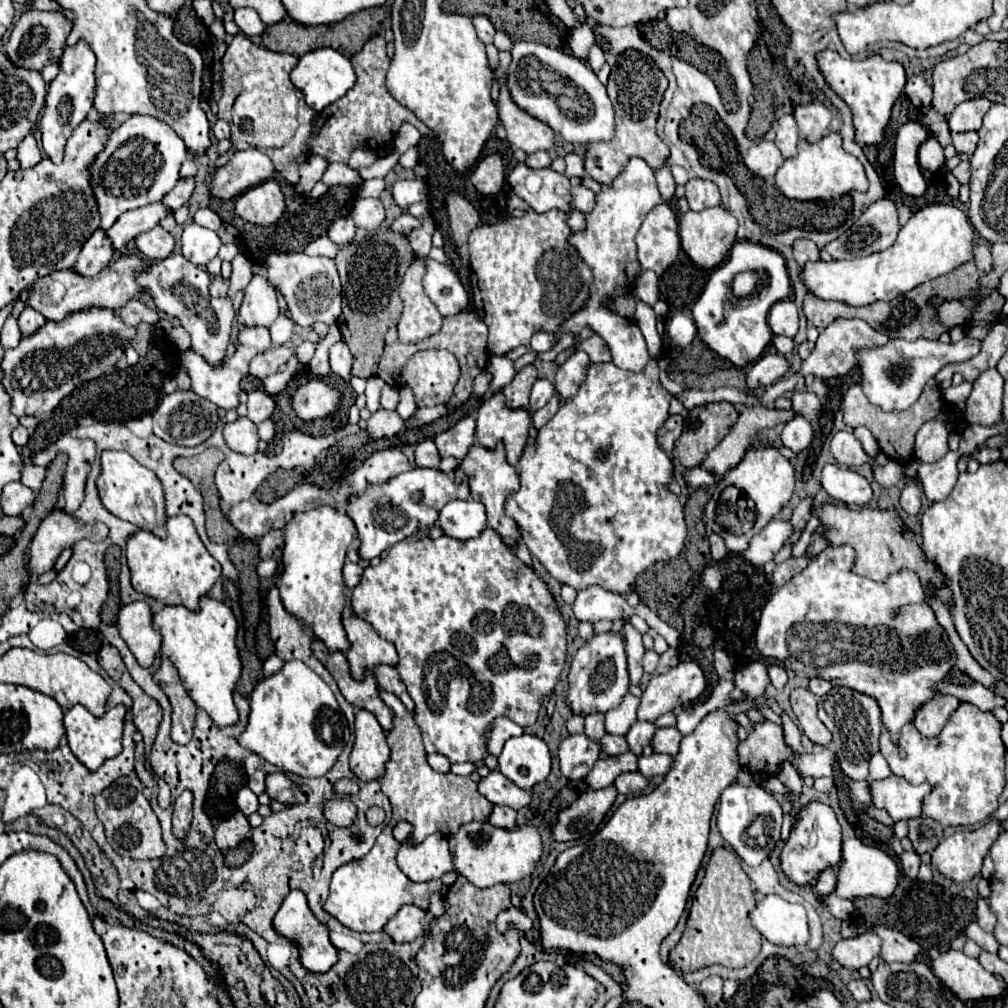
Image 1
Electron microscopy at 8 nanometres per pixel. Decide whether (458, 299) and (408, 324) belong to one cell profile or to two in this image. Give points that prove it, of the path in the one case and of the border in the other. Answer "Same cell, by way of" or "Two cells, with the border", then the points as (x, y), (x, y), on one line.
Two cells, with the border (418, 258), (425, 266), (422, 278), (423, 289), (427, 297), (437, 307), (437, 311), (442, 315), (442, 318)

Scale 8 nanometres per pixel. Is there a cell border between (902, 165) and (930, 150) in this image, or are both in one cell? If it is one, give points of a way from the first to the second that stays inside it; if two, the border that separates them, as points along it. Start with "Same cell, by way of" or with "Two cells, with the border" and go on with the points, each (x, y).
Two cells, with the border (924, 172), (919, 163), (918, 152), (919, 147), (921, 147), (921, 145), (925, 143), (925, 141), (927, 141), (927, 139), (930, 138), (931, 135)

